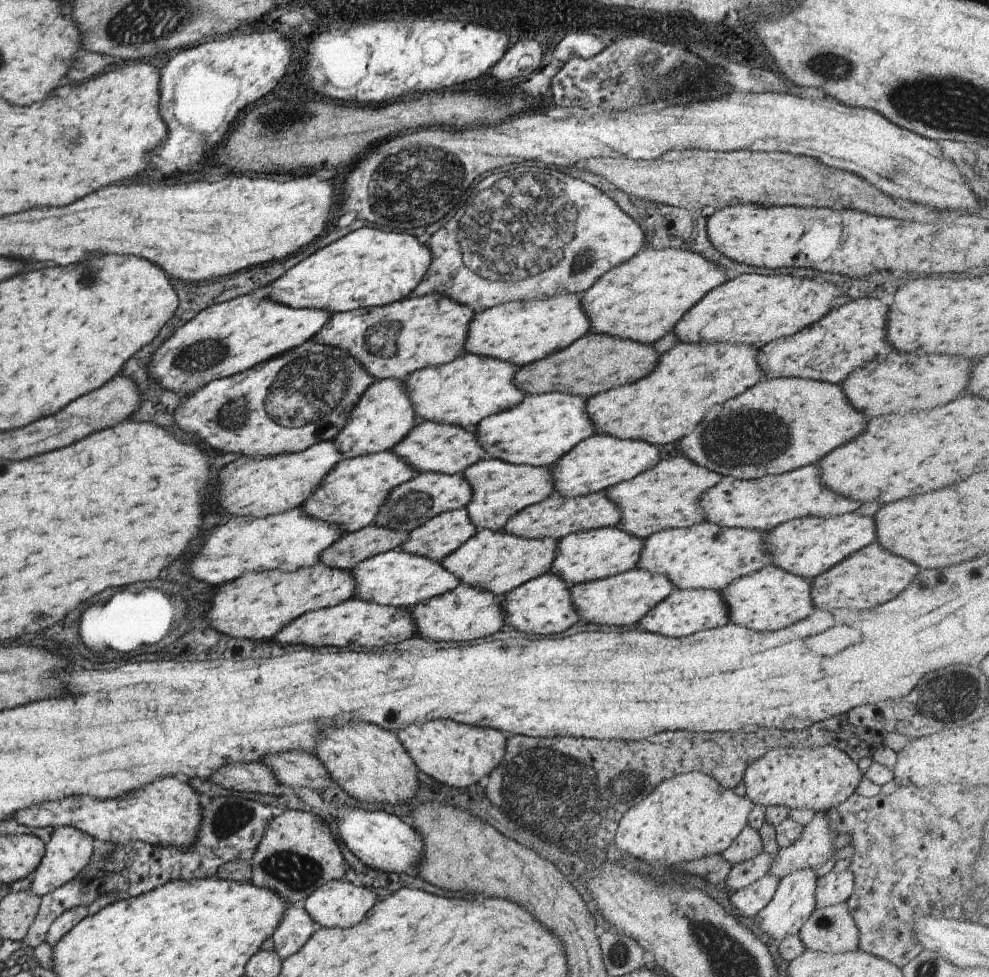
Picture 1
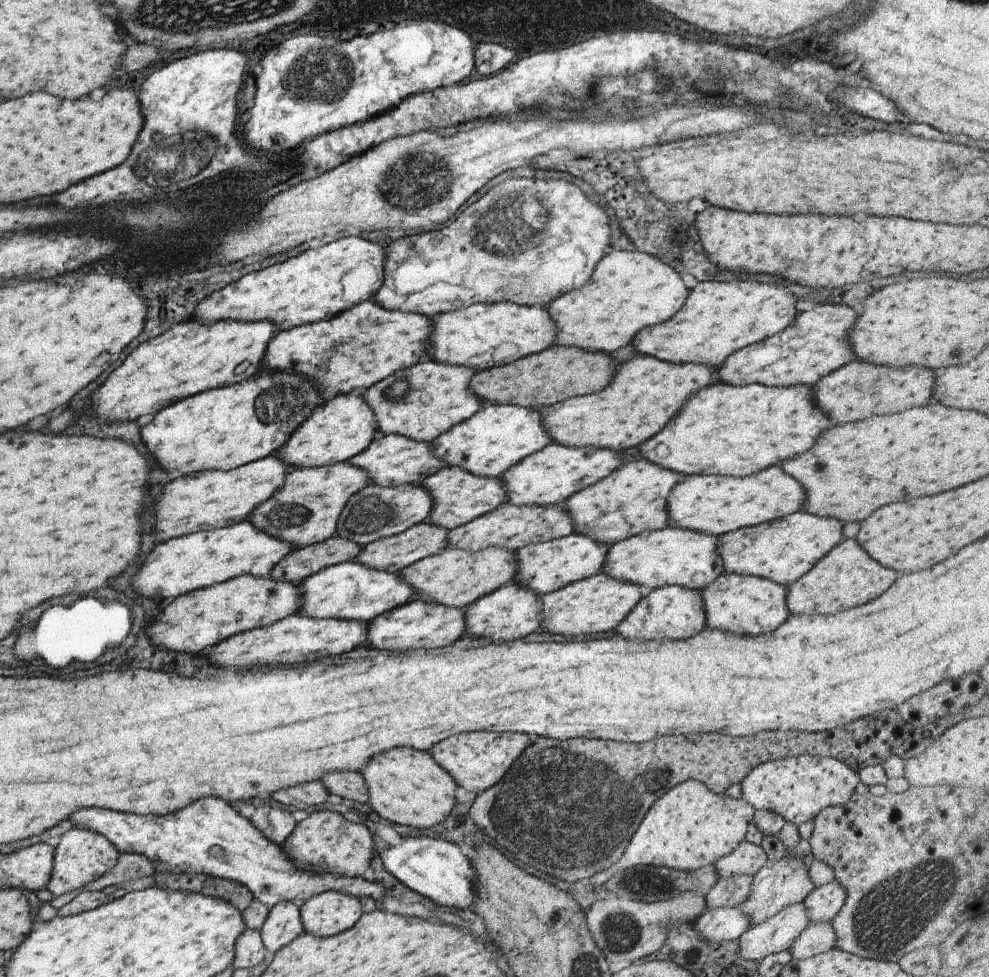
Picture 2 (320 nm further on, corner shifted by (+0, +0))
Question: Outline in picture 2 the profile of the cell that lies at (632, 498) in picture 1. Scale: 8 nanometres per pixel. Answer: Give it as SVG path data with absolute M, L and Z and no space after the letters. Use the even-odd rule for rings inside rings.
M647 460L621 463L615 470L573 494L562 503L573 525L573 533L610 547L641 531L654 531L668 526L666 503L669 491L685 477L661 468Z

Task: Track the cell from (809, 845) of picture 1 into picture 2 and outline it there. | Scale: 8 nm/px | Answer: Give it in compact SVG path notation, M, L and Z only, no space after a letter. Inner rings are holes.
M784 856L777 862L763 865L752 876L746 899L737 907L748 918L748 928L755 927L786 906L801 903L813 888L801 860Z

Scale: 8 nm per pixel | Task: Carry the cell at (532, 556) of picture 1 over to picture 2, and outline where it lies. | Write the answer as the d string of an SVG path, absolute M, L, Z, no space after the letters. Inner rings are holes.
M446 546L439 554L418 560L395 574L413 592L414 597L446 607L464 609L466 605L512 582L516 562L514 551L489 547L480 551L466 551Z

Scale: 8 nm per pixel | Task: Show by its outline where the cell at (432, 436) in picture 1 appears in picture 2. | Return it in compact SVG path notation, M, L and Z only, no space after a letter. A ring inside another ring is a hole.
M379 435L367 445L359 454L346 460L352 467L360 468L366 472L367 482L382 487L395 486L400 484L419 484L420 480L433 474L443 466L447 466L441 458L433 456L428 444L423 441L398 435Z

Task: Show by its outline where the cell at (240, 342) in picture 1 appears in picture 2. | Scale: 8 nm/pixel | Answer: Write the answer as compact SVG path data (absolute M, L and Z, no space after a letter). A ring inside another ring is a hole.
M227 319L210 325L200 325L197 321L181 321L147 342L135 347L135 354L129 352L127 358L107 376L106 380L93 392L91 396L93 414L95 418L103 420L135 421L143 414L159 413L161 409L175 401L193 396L194 394L211 390L225 385L232 385L252 377L260 366L264 348L276 332L275 325L267 321L234 321Z

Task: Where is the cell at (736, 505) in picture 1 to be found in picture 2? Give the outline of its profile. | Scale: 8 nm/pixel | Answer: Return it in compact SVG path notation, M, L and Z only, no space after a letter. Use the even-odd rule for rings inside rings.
M777 465L744 477L689 475L669 491L664 508L668 526L719 537L797 512L802 506L802 486Z

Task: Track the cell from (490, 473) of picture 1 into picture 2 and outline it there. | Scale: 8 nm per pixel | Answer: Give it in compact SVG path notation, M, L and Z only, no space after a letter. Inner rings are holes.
M443 466L428 477L419 481L432 498L432 507L427 522L444 528L446 531L488 513L507 500L499 478L480 477L459 467Z

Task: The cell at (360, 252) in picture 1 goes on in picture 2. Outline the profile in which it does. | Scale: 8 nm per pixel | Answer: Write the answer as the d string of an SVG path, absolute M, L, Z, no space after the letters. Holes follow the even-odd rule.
M348 236L307 249L298 256L285 259L258 271L251 271L235 282L221 287L202 298L193 309L190 320L200 325L217 321L267 321L279 331L322 321L357 303L372 298L381 286L385 249L361 239Z

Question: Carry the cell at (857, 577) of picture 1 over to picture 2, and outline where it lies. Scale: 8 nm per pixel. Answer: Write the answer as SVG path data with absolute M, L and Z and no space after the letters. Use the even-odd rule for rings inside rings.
M843 539L824 554L809 572L786 585L785 606L791 614L835 614L877 598L877 594L891 586L895 576L897 574L893 570L887 570L869 558L855 540Z

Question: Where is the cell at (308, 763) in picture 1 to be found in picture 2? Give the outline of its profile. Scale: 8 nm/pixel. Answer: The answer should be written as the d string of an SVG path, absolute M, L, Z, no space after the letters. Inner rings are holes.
M357 772L325 774L325 778L321 778L320 781L329 794L335 794L355 802L368 802L368 790L365 788L361 774L357 774Z

